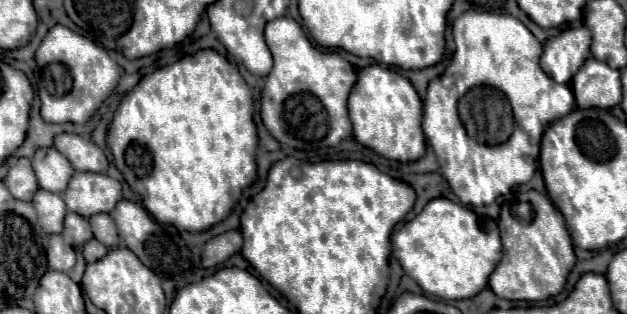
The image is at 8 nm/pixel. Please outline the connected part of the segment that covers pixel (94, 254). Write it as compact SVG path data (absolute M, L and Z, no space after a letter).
M96 240L86 242L84 248L82 248L82 254L84 254L86 262L96 262L96 260L100 260L106 252L108 252L108 248L106 248L102 242L96 242Z

